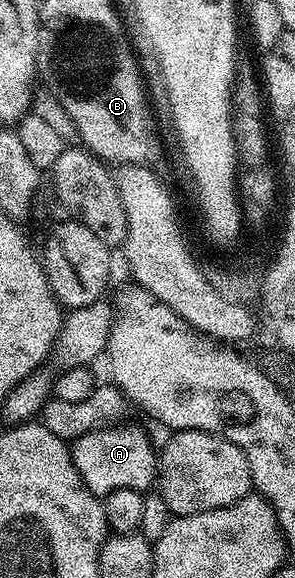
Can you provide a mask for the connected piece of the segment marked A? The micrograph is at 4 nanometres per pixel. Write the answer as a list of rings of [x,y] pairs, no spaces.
[[[125,423],[116,427],[93,429],[72,442],[73,462],[83,483],[96,497],[104,499],[111,491],[120,489],[148,490],[148,485],[158,480],[159,453],[141,429],[128,429]]]

